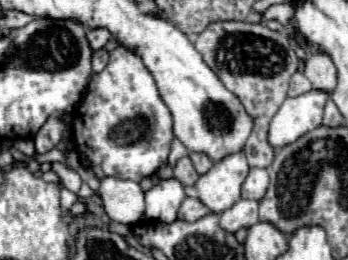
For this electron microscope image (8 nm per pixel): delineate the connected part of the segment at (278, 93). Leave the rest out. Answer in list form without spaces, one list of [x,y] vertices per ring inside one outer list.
[[[214,22],[208,24],[196,38],[194,48],[202,54],[204,62],[214,70],[214,74],[224,82],[224,86],[234,92],[242,102],[246,112],[254,118],[254,130],[244,146],[244,154],[250,166],[266,168],[272,164],[274,148],[266,140],[268,124],[276,110],[286,100],[288,82],[298,70],[298,58],[292,48],[290,38],[280,32],[266,28],[266,24],[246,24],[246,22]]]

